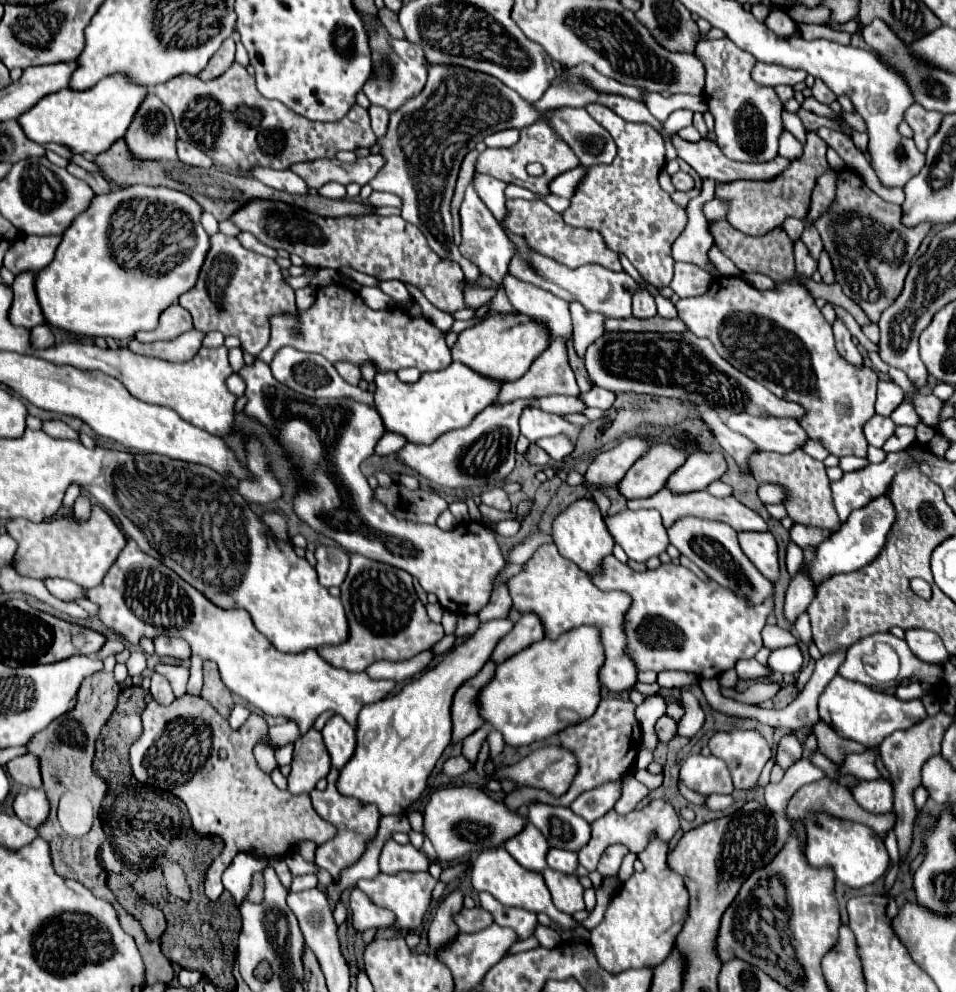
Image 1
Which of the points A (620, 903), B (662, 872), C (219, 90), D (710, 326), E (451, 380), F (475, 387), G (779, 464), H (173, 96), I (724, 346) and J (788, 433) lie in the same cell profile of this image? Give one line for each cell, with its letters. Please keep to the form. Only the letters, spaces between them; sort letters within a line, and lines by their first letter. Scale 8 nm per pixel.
A B
C H
D I
E F
G
J

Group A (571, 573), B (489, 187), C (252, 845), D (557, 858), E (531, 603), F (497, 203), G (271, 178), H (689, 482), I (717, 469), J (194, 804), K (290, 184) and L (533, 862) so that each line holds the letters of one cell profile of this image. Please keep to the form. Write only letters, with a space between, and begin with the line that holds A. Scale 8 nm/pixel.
A E
B F
C J
D
G K
H I
L

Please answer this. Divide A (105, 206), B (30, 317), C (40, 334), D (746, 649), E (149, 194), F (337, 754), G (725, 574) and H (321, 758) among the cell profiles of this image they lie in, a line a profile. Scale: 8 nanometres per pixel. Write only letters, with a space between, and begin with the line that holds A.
A E
B
C
D
F
G
H

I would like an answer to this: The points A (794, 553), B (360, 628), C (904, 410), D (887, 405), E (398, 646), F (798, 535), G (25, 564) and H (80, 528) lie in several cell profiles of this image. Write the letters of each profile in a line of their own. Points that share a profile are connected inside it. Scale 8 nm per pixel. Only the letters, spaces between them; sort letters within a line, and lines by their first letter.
A
B E
C
D
F
G H

